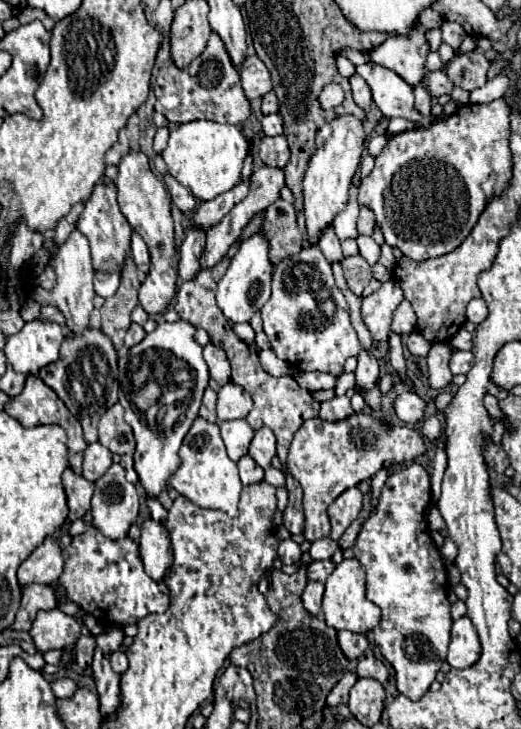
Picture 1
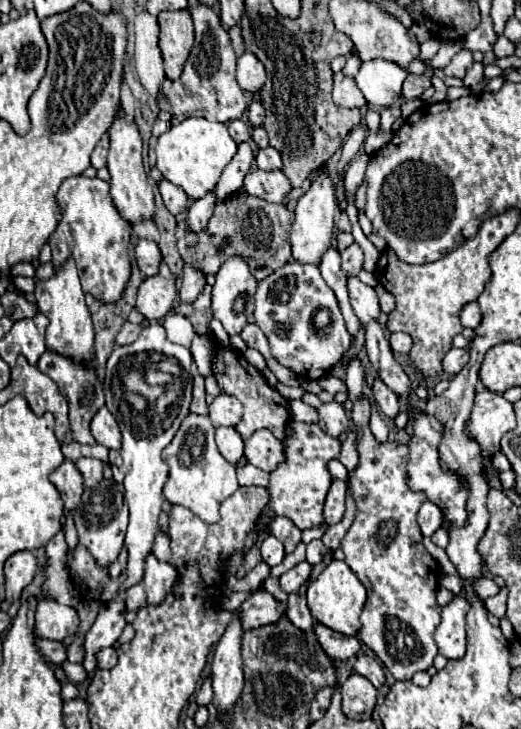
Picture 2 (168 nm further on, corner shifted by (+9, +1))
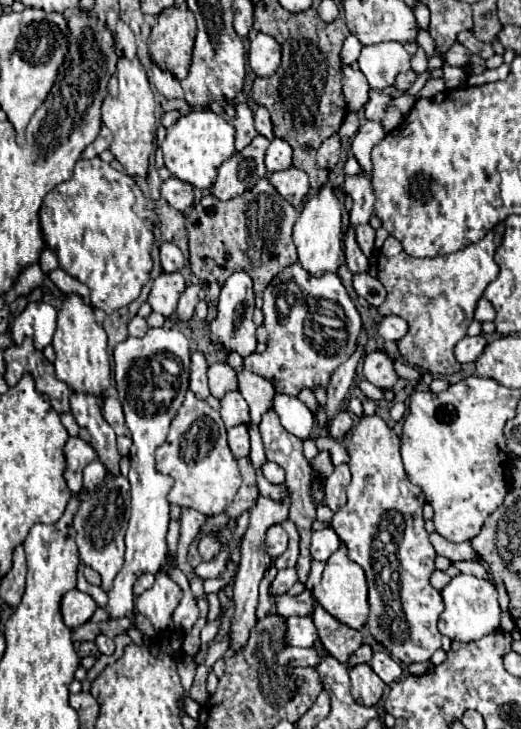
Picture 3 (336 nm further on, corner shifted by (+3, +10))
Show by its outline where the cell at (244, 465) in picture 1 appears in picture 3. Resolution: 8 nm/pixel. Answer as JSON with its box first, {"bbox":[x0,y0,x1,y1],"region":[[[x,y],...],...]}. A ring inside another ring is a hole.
{"bbox":[262,463,284,483],"region":[[[266,463],[262,467],[262,473],[264,477],[270,481],[270,483],[284,483],[284,469],[280,465],[274,465],[274,463]]]}

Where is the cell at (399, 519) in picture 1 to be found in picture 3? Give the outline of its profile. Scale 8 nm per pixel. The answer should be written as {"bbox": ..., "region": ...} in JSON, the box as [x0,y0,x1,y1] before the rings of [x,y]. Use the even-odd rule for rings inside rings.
{"bbox":[332,415,444,665],"region":[[[378,415],[362,417],[358,427],[352,429],[348,455],[350,455],[350,473],[352,473],[352,481],[346,487],[348,501],[340,511],[334,513],[332,529],[346,545],[348,557],[356,561],[366,573],[370,633],[376,641],[380,641],[390,651],[390,655],[396,661],[402,661],[406,665],[428,661],[432,653],[440,649],[442,633],[438,631],[436,623],[440,613],[444,611],[444,605],[442,605],[440,591],[436,591],[430,585],[436,551],[428,541],[428,533],[424,529],[424,519],[422,519],[422,505],[426,503],[426,497],[422,497],[422,489],[418,489],[408,481],[400,459],[400,439]]]}

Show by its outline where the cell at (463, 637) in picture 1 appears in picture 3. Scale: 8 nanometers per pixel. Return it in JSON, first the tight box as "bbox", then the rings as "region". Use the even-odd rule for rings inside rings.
{"bbox":[438,575,500,641],"region":[[[456,575],[452,581],[440,591],[442,601],[446,609],[442,611],[438,619],[438,629],[442,635],[456,639],[456,641],[476,641],[500,627],[500,607],[498,607],[498,591],[492,581],[488,579],[478,579],[474,575]]]}

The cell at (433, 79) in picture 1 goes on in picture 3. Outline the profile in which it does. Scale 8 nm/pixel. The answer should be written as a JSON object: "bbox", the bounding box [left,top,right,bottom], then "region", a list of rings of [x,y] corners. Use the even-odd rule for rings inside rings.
{"bbox":[394,71,416,91],"region":[[[406,71],[406,73],[400,73],[400,75],[396,77],[394,87],[396,87],[398,91],[406,91],[414,81],[416,81],[416,73],[414,73],[414,71]]]}

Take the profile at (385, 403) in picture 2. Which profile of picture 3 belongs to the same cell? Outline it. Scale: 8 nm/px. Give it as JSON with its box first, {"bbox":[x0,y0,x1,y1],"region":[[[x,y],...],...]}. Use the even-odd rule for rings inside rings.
{"bbox":[364,351,398,389],"region":[[[372,351],[364,357],[364,377],[380,389],[392,389],[392,385],[398,381],[392,359],[384,351]]]}

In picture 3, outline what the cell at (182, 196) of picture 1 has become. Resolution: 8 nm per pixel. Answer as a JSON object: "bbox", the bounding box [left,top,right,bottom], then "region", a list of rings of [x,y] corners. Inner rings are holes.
{"bbox":[162,177,194,211],"region":[[[170,177],[162,183],[162,197],[178,211],[184,211],[194,201],[194,187],[190,183],[180,181],[178,177]]]}

